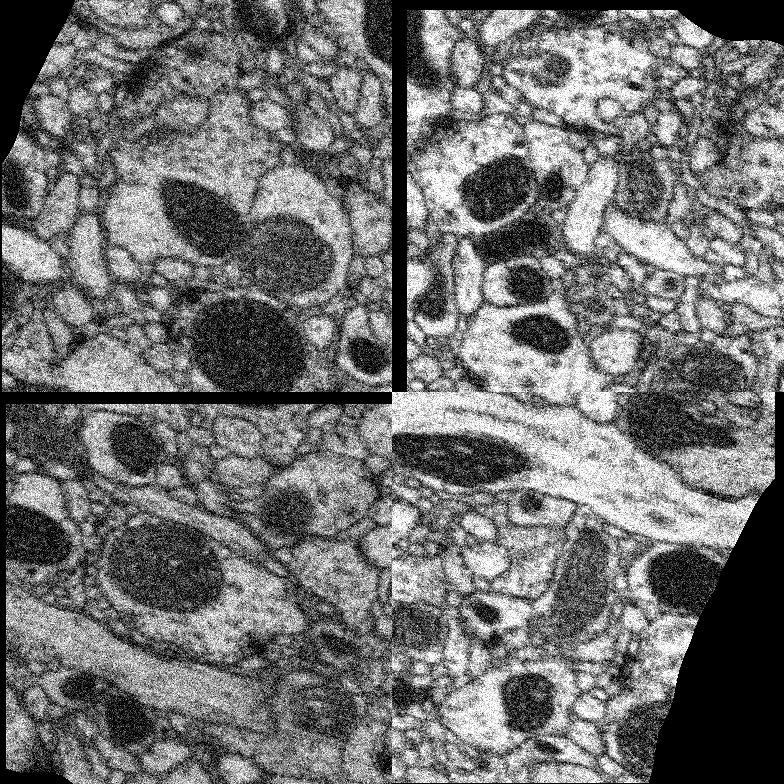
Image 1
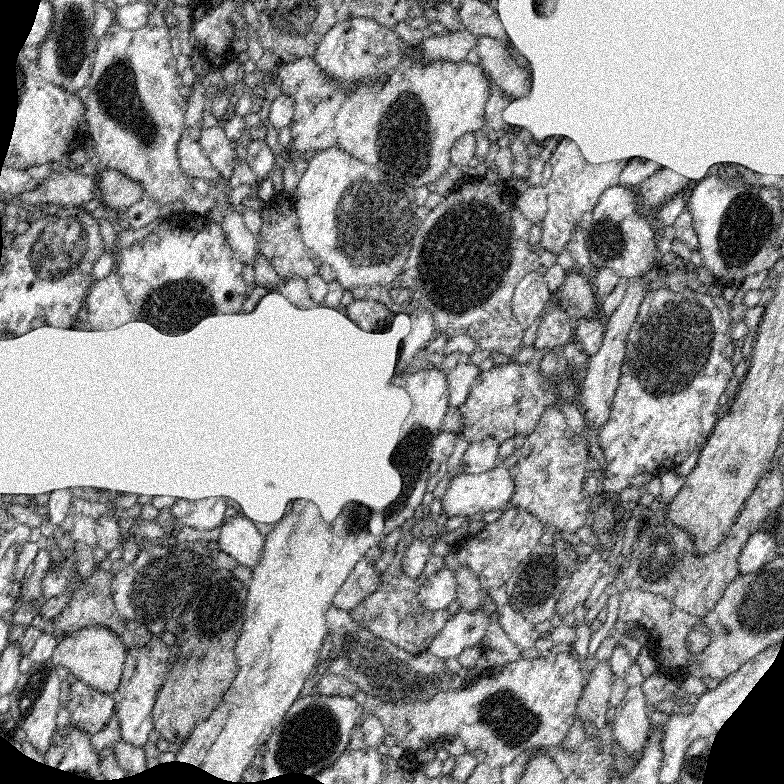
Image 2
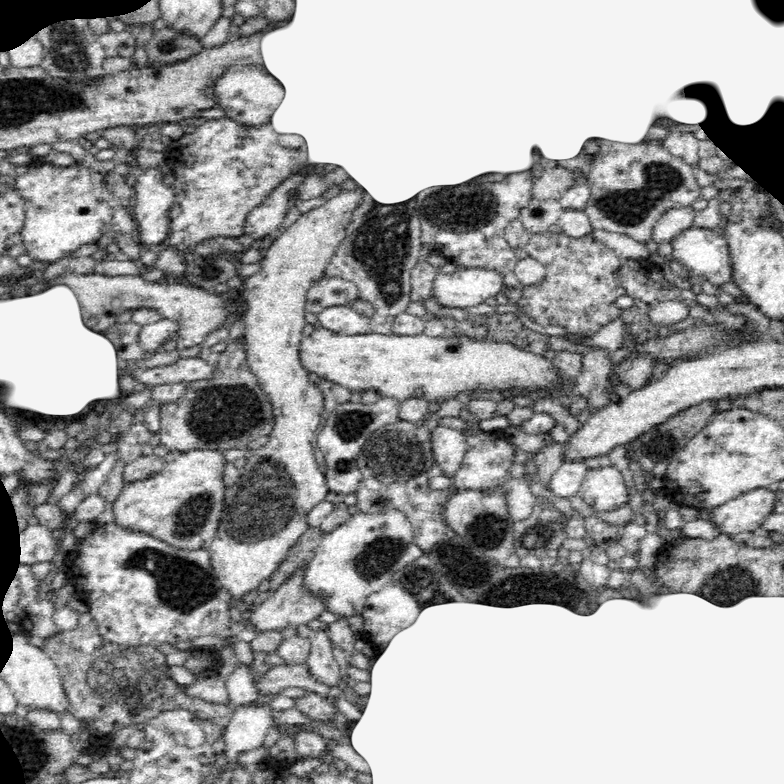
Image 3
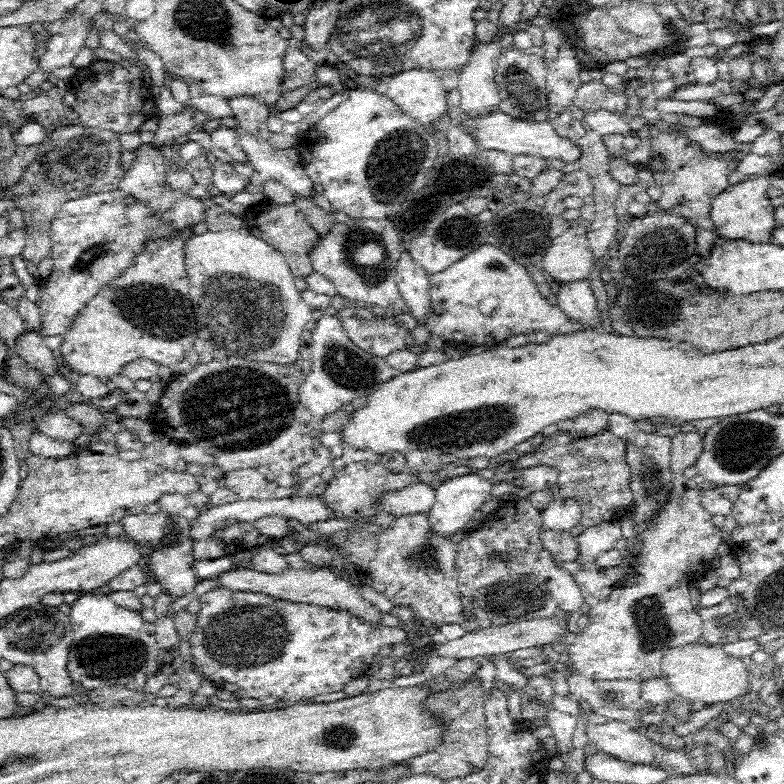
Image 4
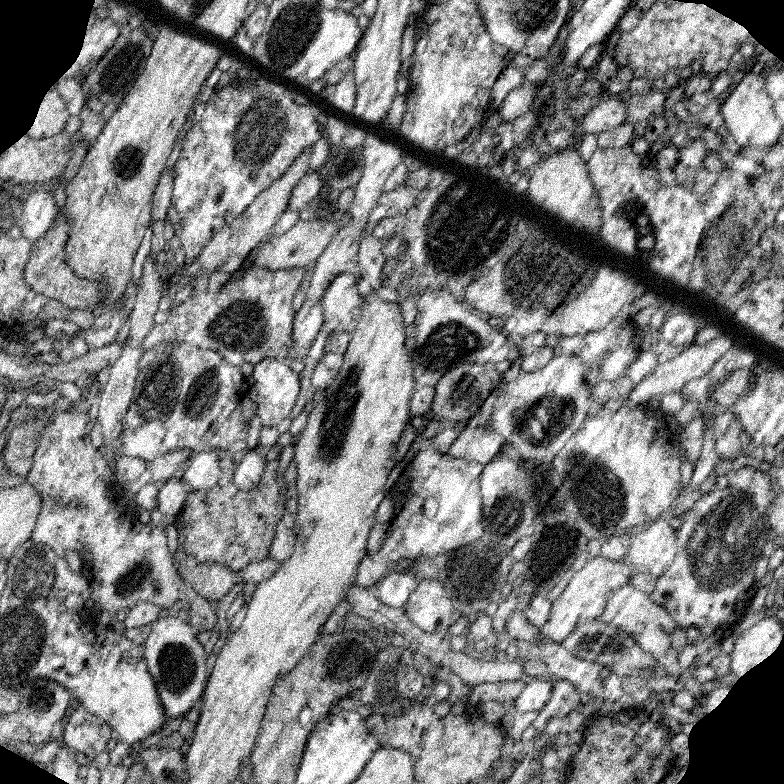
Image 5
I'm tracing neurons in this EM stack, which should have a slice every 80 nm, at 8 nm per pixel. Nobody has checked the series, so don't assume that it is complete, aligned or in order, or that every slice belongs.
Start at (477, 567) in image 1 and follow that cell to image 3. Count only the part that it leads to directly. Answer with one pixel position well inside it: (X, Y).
(537, 216)

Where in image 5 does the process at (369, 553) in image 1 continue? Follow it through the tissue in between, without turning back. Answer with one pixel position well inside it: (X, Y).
(277, 389)

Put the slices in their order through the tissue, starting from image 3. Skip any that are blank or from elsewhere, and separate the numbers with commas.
3, 5, 4, 2, 1

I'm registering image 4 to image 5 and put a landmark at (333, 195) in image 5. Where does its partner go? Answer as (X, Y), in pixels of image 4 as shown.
(267, 540)

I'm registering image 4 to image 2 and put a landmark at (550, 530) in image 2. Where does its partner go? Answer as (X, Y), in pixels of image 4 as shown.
(460, 591)

